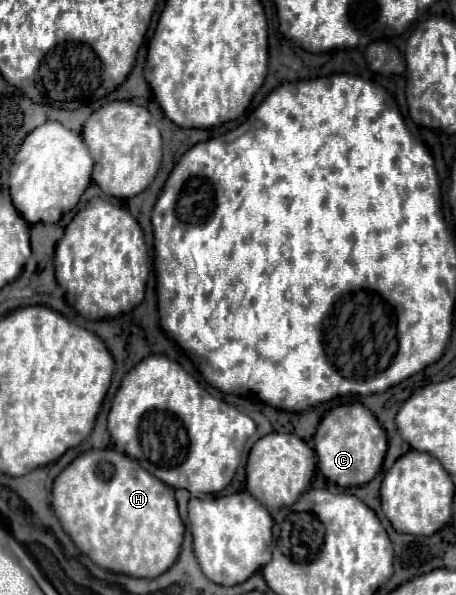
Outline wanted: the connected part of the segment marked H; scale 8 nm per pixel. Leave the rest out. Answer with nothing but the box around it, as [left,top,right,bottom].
[51,448,185,578]

